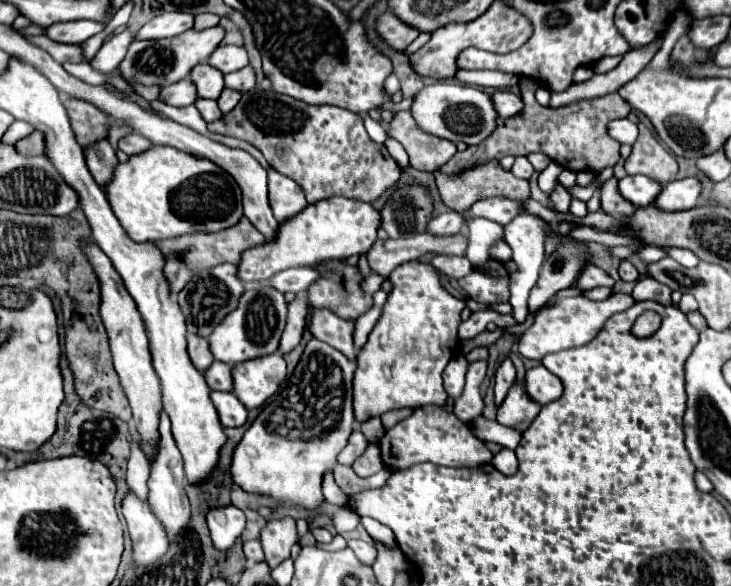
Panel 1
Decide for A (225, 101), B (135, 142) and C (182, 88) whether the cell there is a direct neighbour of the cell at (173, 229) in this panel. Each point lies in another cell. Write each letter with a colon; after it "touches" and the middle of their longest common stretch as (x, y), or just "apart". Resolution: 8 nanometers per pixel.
A: apart
B: touches (141, 152)
C: apart

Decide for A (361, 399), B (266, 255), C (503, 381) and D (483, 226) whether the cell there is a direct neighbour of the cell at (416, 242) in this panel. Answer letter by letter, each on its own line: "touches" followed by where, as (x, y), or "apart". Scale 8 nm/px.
A: touches (398, 265)
B: touches (371, 245)
C: apart
D: touches (467, 243)

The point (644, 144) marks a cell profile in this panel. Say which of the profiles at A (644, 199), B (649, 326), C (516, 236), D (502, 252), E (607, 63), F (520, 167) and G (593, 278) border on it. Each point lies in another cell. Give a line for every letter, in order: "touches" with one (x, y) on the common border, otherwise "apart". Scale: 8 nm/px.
A: touches (647, 176)
B: apart
C: apart
D: apart
E: apart
F: apart
G: apart

